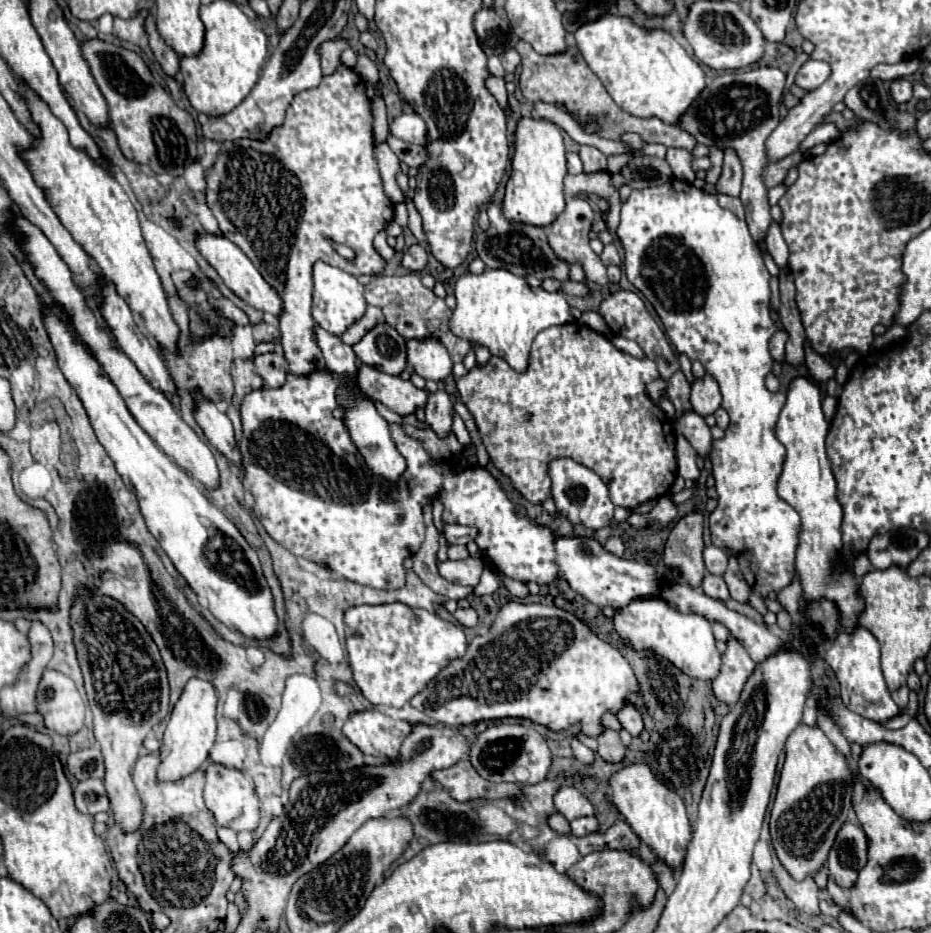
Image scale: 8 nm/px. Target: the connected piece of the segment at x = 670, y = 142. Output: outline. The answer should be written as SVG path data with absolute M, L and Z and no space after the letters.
M519 40L515 50L521 56L521 76L519 76L519 88L523 92L523 96L527 98L527 102L533 106L535 102L543 100L549 104L565 104L571 114L583 122L587 116L599 120L601 124L601 132L599 136L609 138L609 140L619 140L619 136L623 132L637 132L645 142L657 142L657 144L665 144L667 148L685 148L685 150L693 150L695 148L695 138L685 134L683 130L679 130L677 126L665 124L659 118L637 118L627 114L625 110L621 110L613 98L609 96L609 92L605 90L605 86L601 84L601 80L597 78L597 74L593 70L589 70L589 66L585 64L581 52L571 46L567 52L563 54L555 54L555 56L541 56L537 54L527 42Z

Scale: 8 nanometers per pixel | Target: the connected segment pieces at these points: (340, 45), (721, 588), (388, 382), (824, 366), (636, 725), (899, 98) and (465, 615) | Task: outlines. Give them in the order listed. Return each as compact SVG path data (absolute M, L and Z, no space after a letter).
M335 38L335 40L329 40L329 42L321 42L317 54L321 58L321 68L323 68L323 74L331 74L341 62L339 62L339 54L349 48L349 40L343 40L343 38Z
M707 572L703 582L701 582L701 588L703 588L705 594L709 594L715 600L727 600L729 598L729 590L727 590L727 584L725 584L723 576Z
M357 362L355 384L363 394L367 394L373 400L379 400L397 414L413 414L415 408L425 406L427 400L427 394L415 388L411 380L385 374L363 362Z
M805 340L805 364L811 372L811 376L819 382L827 382L835 376L835 366L831 366L823 356L819 356L811 346L809 340Z
M625 704L619 712L617 712L617 720L621 722L621 726L631 734L637 736L643 730L643 720L639 710L633 704Z
M905 78L893 80L893 84L891 84L891 96L893 96L893 100L895 100L897 104L907 102L907 100L913 96L913 92L911 92L911 82L905 80Z
M457 608L453 616L455 616L457 622L463 624L463 626L469 626L469 628L471 628L471 626L477 624L477 612L475 612L473 608Z

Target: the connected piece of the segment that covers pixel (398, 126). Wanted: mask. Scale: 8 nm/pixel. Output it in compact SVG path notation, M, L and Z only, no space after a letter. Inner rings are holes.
M401 114L391 122L391 134L411 142L411 144L427 144L427 126L419 114Z

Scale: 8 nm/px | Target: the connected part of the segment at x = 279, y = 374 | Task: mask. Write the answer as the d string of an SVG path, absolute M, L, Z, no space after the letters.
M277 352L273 354L261 354L253 358L255 364L255 374L263 378L265 386L271 388L279 388L285 382L285 366L283 366L283 356L279 356Z

